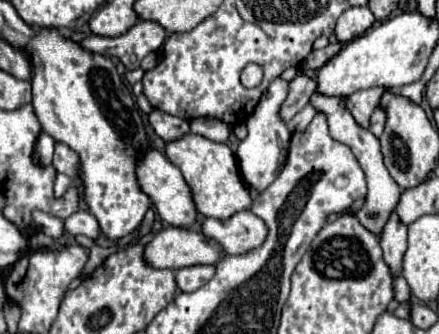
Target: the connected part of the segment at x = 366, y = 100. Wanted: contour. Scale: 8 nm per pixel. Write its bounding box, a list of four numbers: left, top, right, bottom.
[347,87,387,129]

